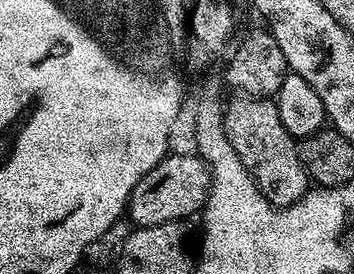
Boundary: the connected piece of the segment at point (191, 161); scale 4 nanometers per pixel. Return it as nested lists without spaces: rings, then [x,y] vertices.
[[[173,152],[163,157],[134,187],[128,200],[126,217],[133,226],[157,225],[171,221],[184,221],[201,212],[212,186],[212,176],[208,164],[195,152]]]

